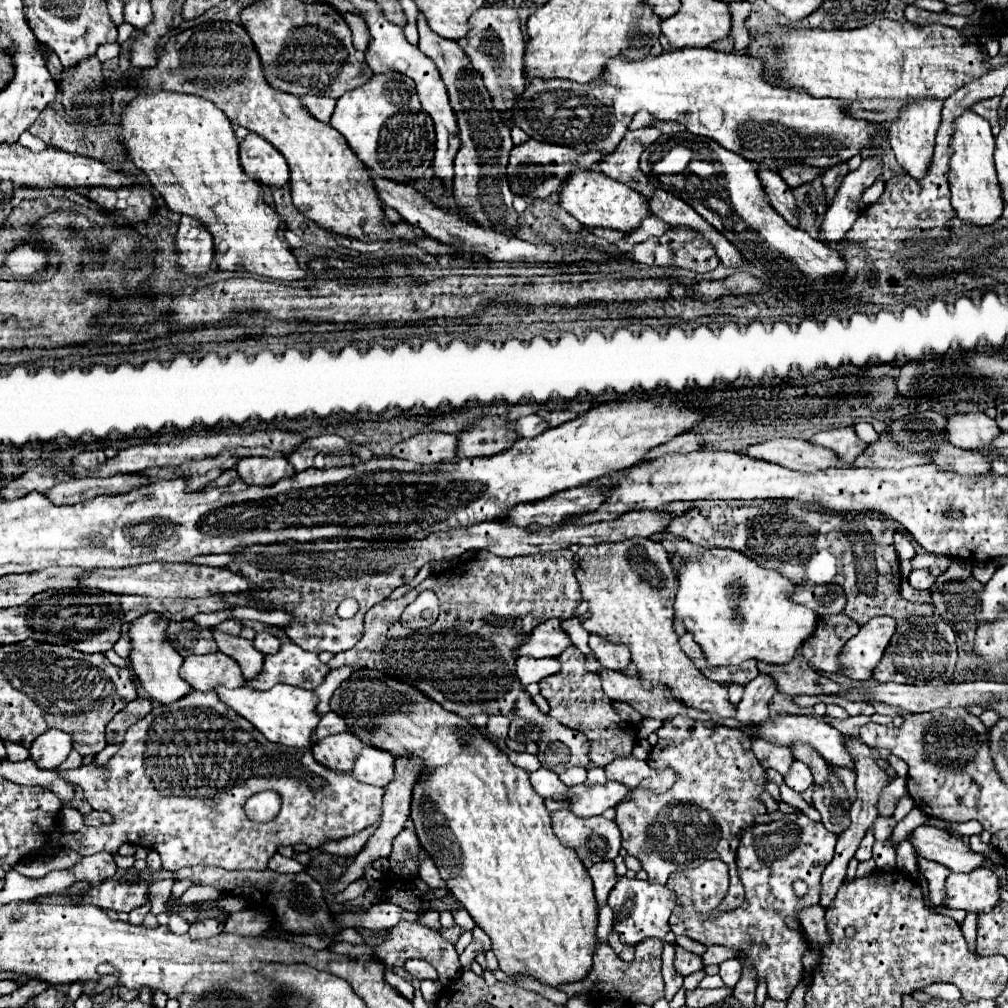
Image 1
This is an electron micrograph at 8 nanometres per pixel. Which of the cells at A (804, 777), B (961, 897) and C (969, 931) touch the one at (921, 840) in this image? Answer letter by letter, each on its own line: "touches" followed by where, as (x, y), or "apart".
A: apart
B: touches (969, 871)
C: apart

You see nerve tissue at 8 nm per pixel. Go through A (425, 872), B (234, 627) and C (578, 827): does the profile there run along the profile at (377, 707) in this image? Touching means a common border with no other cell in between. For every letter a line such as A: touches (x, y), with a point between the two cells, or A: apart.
A: touches (435, 865)
B: apart
C: touches (566, 845)

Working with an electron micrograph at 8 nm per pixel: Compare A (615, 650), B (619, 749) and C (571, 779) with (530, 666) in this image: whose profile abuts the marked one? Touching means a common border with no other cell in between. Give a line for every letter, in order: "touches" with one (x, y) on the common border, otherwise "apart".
A: apart
B: touches (552, 673)
C: apart

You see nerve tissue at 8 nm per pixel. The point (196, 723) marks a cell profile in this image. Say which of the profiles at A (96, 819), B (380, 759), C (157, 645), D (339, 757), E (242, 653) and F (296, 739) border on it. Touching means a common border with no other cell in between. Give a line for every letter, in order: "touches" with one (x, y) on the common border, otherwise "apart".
A: touches (102, 823)
B: touches (363, 782)
C: touches (175, 701)
D: touches (325, 765)
E: apart
F: touches (255, 726)

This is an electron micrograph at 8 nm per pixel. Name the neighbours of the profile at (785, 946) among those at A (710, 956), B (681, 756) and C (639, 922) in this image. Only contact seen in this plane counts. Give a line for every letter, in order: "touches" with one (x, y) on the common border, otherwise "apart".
A: touches (723, 946)
B: touches (728, 872)
C: touches (673, 906)

